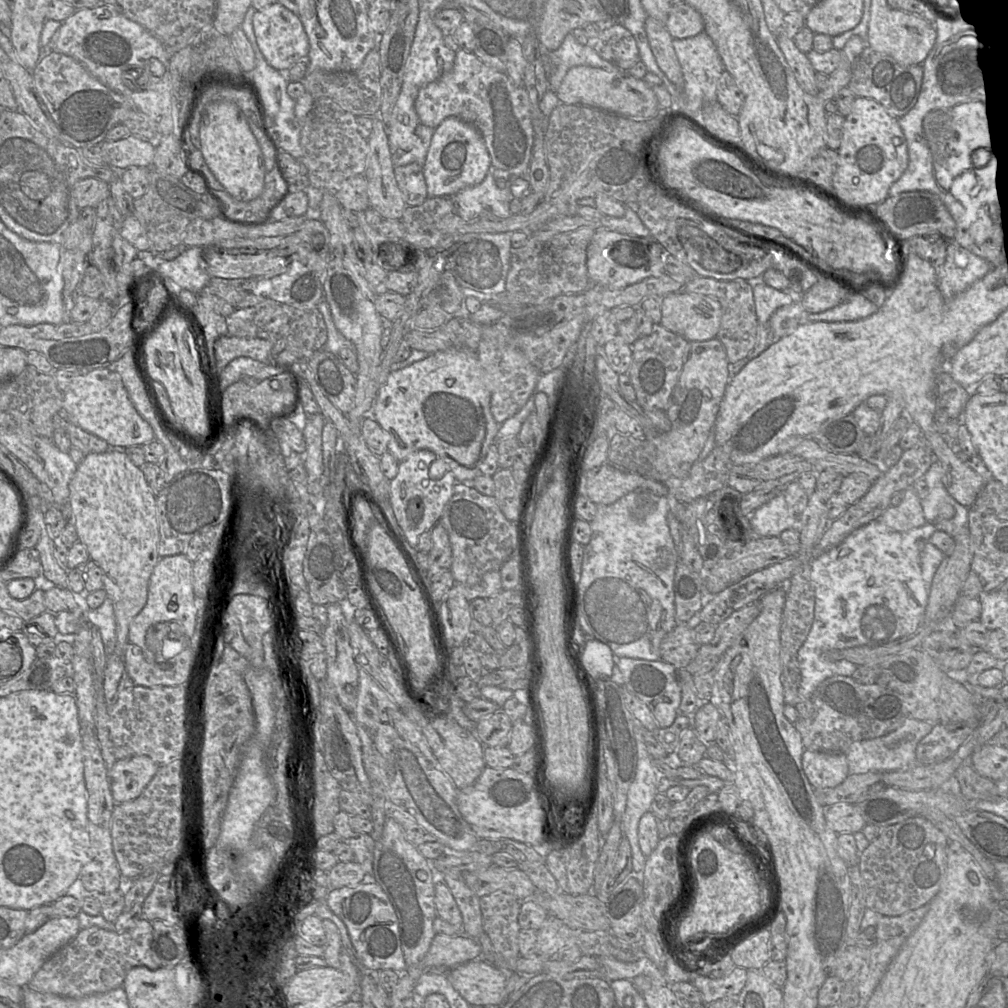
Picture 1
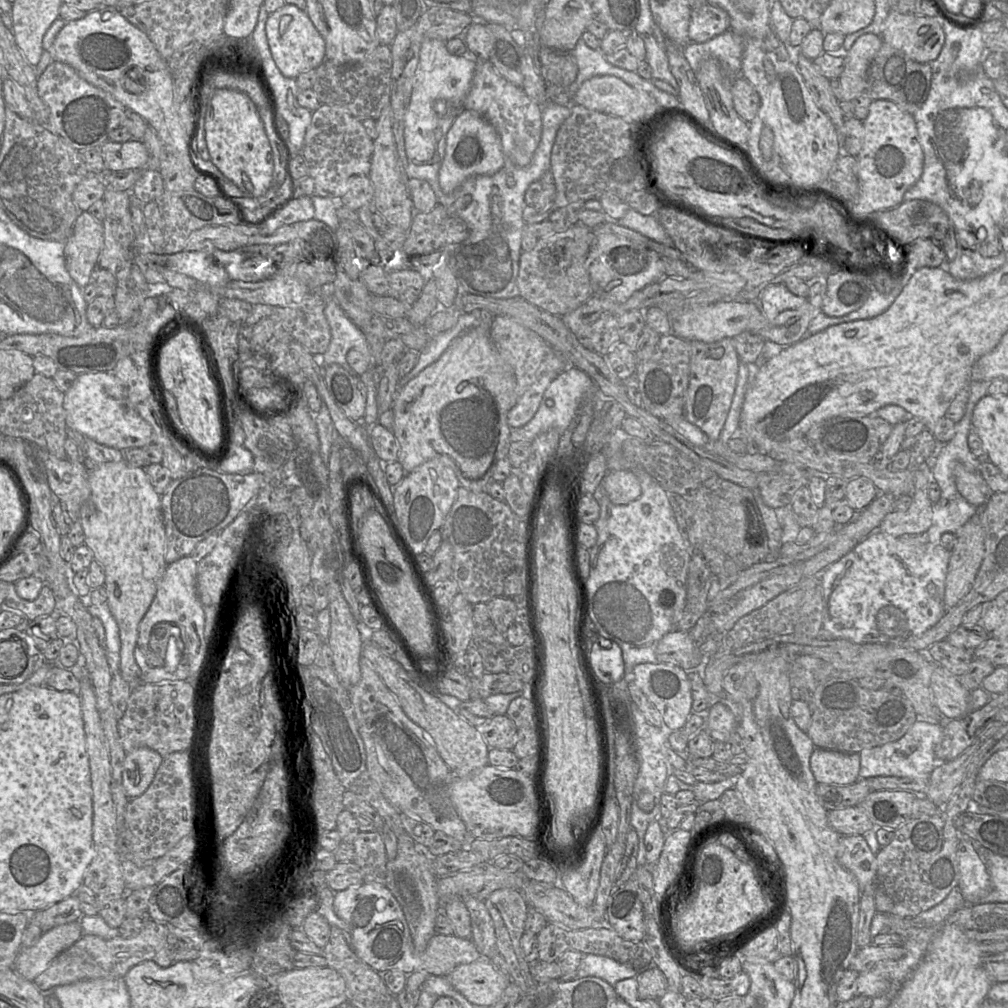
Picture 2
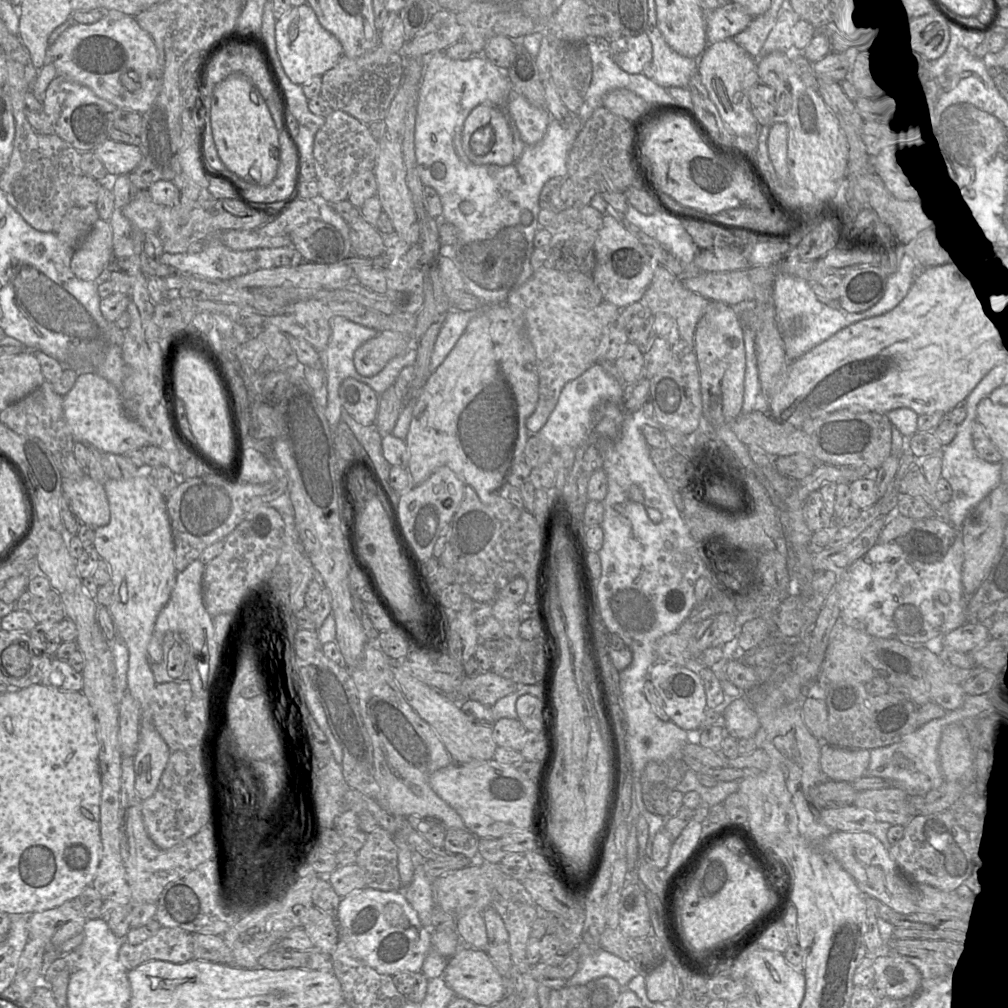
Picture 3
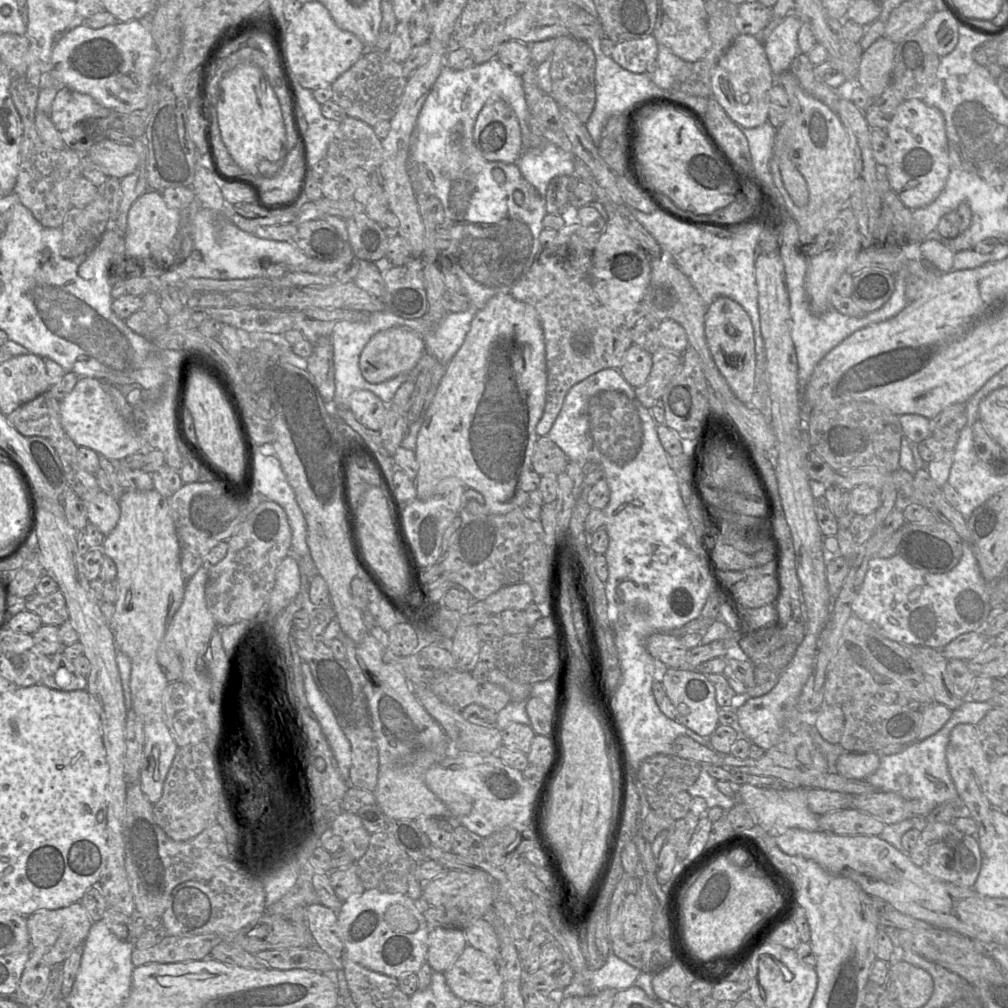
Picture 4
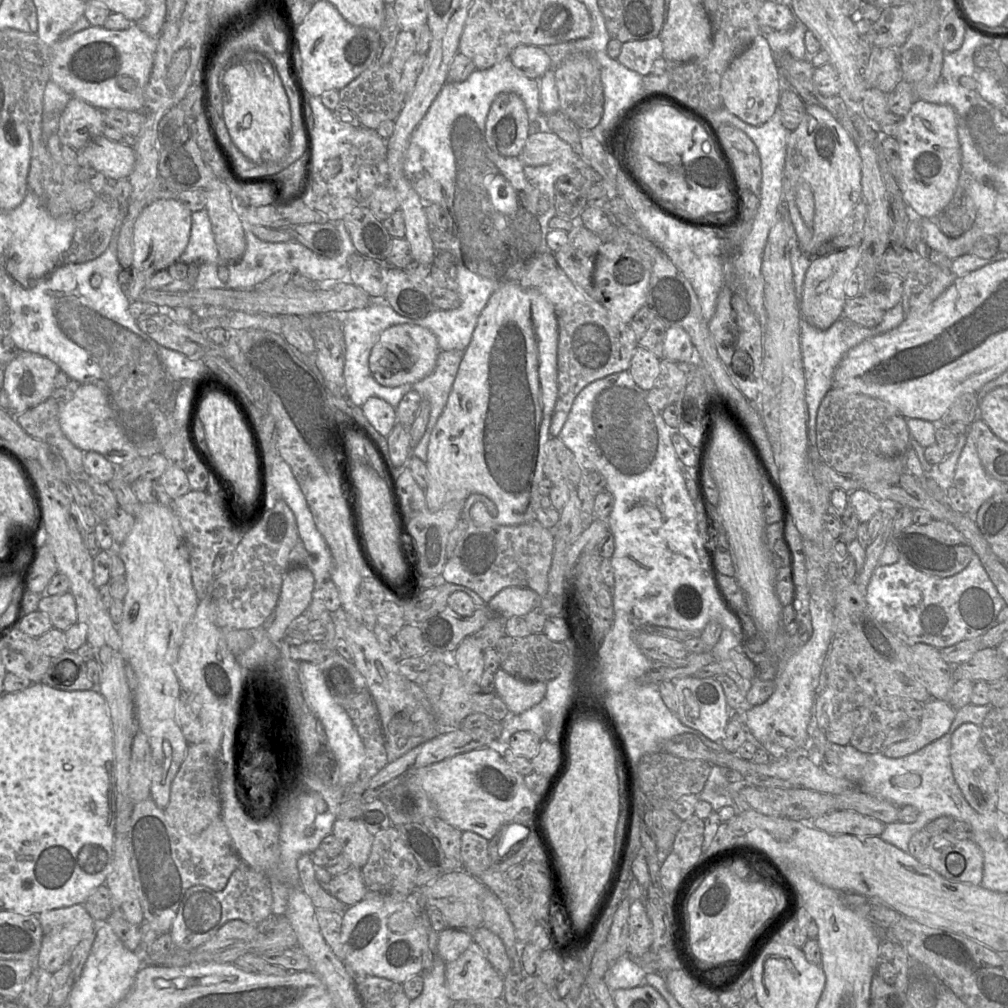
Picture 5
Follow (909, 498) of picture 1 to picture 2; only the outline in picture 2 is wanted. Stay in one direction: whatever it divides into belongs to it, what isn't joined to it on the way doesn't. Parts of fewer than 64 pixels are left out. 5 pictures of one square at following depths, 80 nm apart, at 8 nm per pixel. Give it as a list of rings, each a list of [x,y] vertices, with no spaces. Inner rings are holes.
[[[927,463],[915,464],[914,479],[915,488],[912,494],[912,503],[906,511],[891,510],[880,523],[879,531],[894,537],[915,535],[926,532],[932,526],[932,505],[928,496],[928,486],[933,480],[933,472]]]

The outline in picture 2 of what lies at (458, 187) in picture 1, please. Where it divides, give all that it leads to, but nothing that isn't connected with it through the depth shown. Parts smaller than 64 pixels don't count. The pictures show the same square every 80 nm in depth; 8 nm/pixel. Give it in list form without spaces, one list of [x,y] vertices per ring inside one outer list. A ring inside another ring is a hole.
[[[461,109],[456,113],[455,120],[446,135],[445,150],[439,169],[439,184],[444,193],[451,193],[466,179],[476,175],[492,175],[506,165],[501,142],[495,128],[475,111]]]

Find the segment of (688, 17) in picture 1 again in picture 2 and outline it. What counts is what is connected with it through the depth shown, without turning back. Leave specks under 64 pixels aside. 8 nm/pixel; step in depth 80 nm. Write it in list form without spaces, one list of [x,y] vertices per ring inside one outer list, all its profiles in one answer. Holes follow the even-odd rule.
[[[713,4],[692,9],[688,35],[691,42],[703,43],[730,29],[728,13]]]

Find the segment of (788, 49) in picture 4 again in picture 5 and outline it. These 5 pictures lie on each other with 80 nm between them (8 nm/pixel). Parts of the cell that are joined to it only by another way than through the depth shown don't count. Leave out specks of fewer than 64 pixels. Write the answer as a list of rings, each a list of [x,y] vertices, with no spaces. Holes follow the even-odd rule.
[[[797,22],[789,31],[773,31],[764,35],[776,57],[782,53],[789,53],[796,59],[809,59],[804,44],[806,31],[806,26]]]

